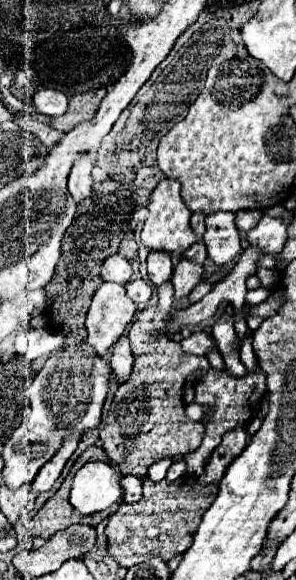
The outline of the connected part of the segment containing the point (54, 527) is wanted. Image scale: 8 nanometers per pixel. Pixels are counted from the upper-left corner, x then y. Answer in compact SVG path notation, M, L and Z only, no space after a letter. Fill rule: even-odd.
M68 481L62 483L62 487L44 503L44 507L34 515L34 535L42 539L50 539L56 531L66 529L74 523L88 523L88 525L98 525L104 517L112 515L118 505L112 505L108 511L94 513L94 515L80 515L70 503L68 503L68 491L70 485Z

